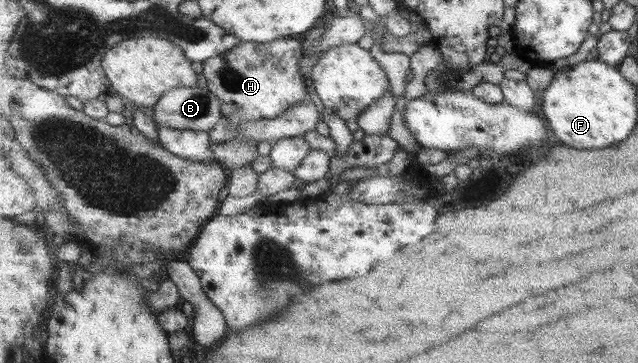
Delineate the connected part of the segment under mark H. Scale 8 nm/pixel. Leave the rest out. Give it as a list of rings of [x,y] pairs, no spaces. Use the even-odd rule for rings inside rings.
[[[292,37],[270,43],[242,41],[227,53],[205,62],[204,75],[209,88],[223,101],[223,116],[231,125],[278,119],[309,96],[305,75],[301,73],[303,56],[303,42]]]

